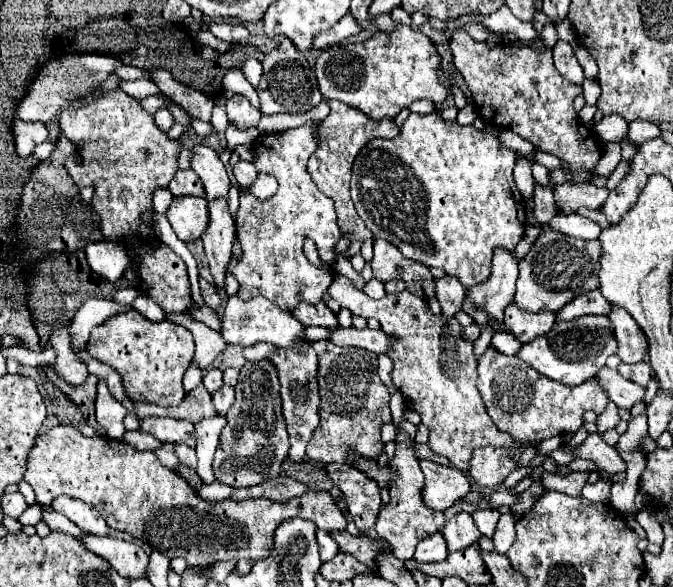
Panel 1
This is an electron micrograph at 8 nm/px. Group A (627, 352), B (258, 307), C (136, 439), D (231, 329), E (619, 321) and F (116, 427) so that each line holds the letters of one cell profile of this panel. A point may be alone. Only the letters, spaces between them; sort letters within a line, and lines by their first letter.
A E
B D
C
F

